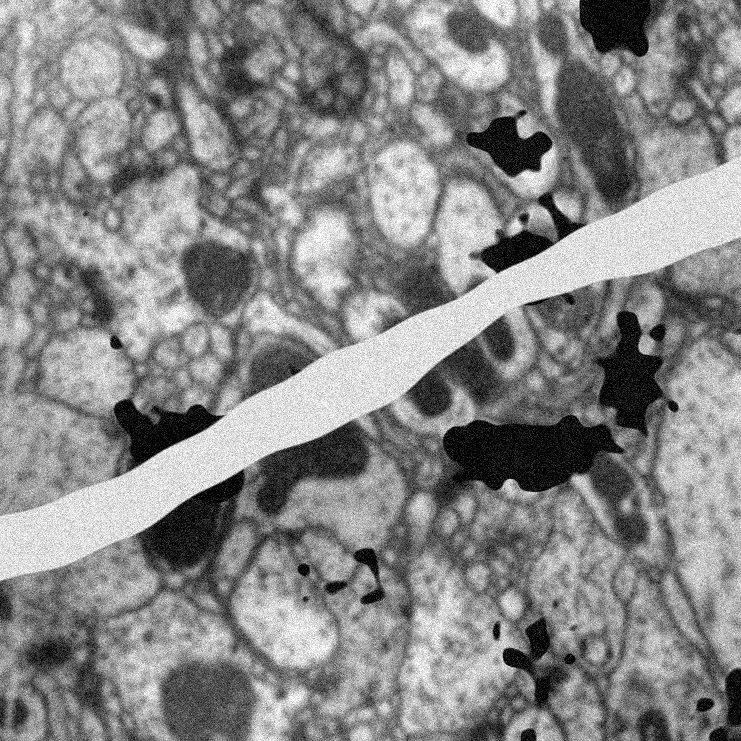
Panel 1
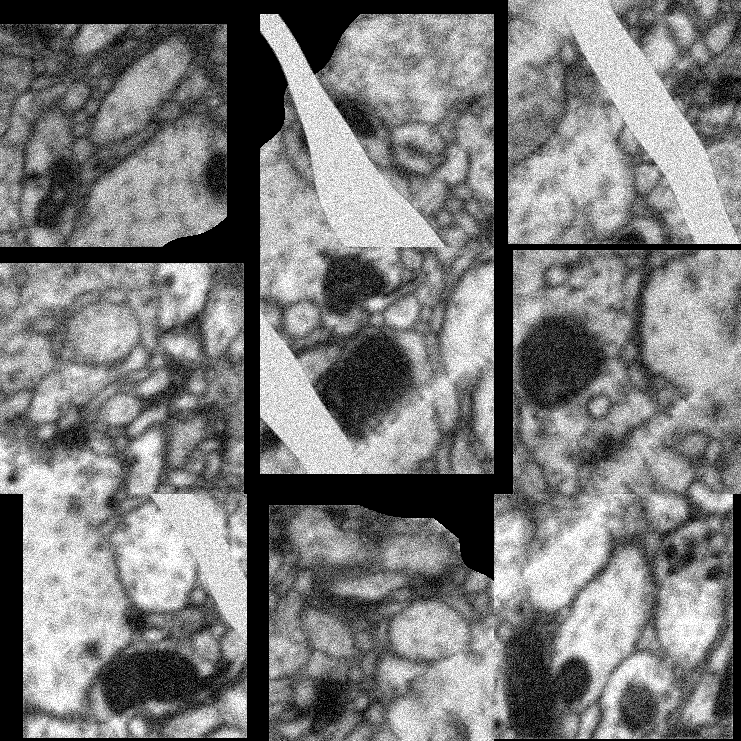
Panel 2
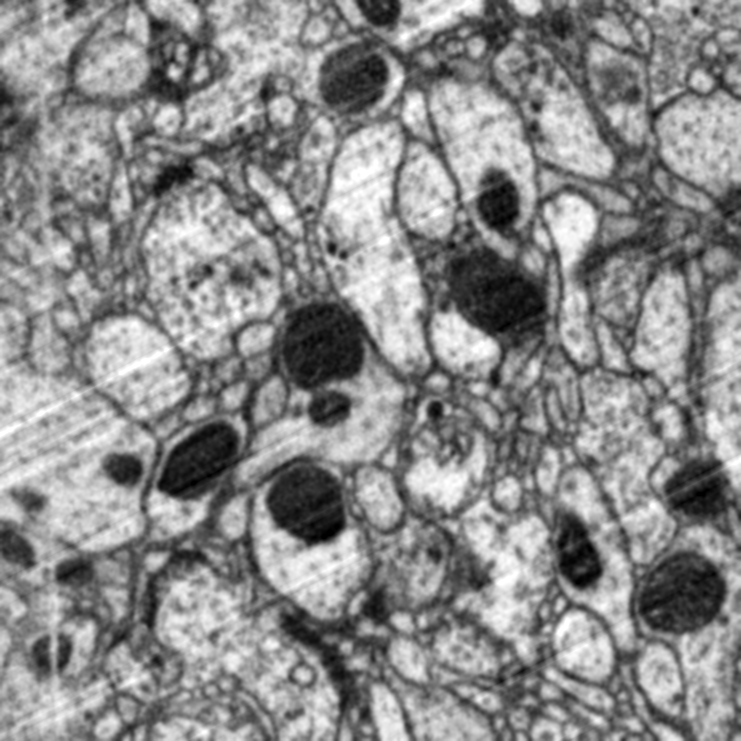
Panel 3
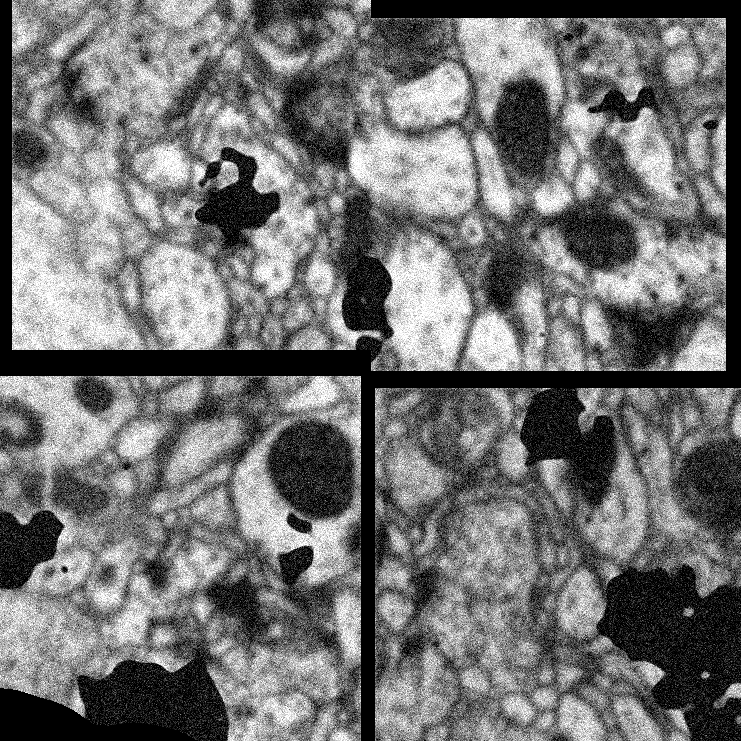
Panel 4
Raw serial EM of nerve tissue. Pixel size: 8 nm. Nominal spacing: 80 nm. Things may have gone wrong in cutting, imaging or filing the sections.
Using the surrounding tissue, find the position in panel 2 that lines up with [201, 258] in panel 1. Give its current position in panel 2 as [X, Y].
[356, 252]

